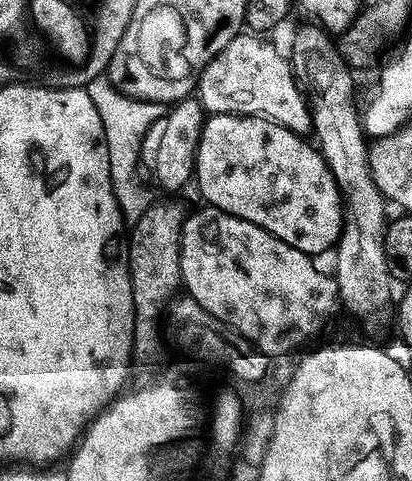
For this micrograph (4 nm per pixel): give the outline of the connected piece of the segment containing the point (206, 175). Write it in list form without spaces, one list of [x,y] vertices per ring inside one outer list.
[[[210,115],[202,124],[194,162],[194,179],[209,206],[232,217],[247,219],[252,225],[280,237],[280,241],[300,249],[305,255],[319,257],[326,250],[327,254],[342,234],[342,190],[332,177],[322,152],[309,138],[297,135],[273,119],[264,119],[261,115]]]

